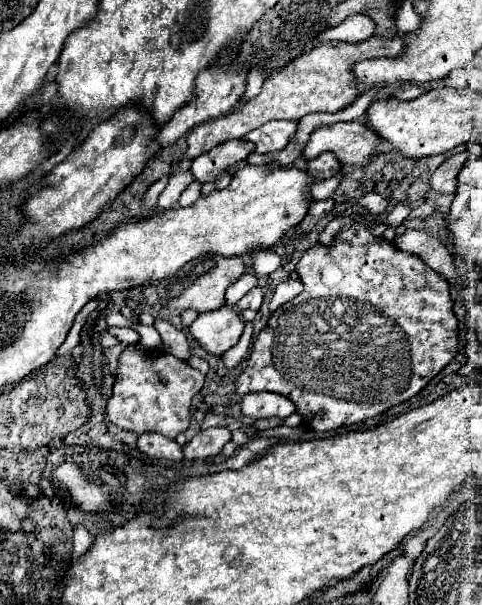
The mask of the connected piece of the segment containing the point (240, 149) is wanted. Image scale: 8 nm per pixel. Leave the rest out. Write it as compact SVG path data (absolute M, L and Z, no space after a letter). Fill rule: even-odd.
M235 139L235 141L225 141L211 151L199 155L197 159L191 161L191 171L197 181L207 183L215 181L219 171L225 171L229 165L235 165L243 161L251 151L255 149L255 143L245 141L245 139Z

